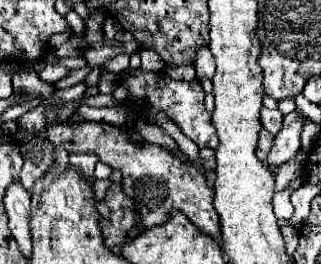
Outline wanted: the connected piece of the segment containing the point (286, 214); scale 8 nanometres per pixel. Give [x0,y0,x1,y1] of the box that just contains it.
[274,177,300,219]

